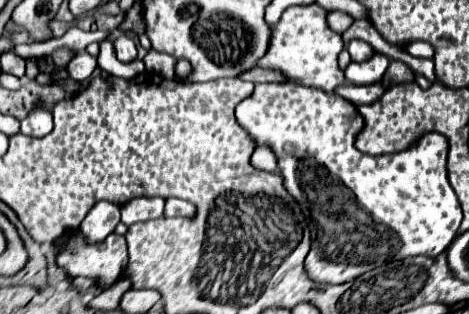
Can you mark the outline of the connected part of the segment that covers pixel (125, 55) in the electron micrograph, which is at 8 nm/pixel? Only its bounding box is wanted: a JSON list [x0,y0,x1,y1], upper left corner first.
[114,36,136,62]

